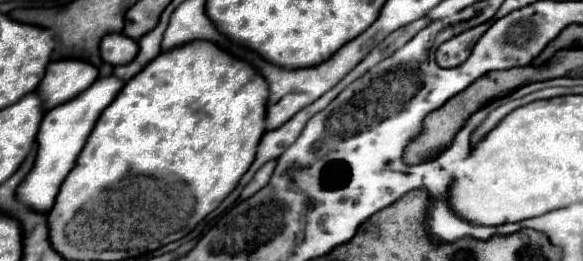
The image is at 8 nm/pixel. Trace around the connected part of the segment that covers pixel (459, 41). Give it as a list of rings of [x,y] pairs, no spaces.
[[[486,22],[482,26],[476,26],[476,28],[470,28],[462,34],[458,34],[456,38],[444,42],[438,50],[436,50],[436,62],[438,66],[442,68],[456,68],[460,66],[472,52],[474,44],[480,40],[480,36],[490,28],[492,22]]]

